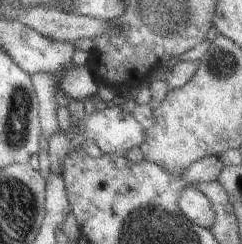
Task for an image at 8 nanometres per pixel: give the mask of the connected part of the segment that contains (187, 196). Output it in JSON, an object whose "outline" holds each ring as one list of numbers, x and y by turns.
{"outline":[[186,186,182,188,180,196,178,196,178,208,180,212,196,226,200,228,210,228,214,222,214,212,212,212,212,204,206,200,206,196,202,192,198,192,194,186]]}

